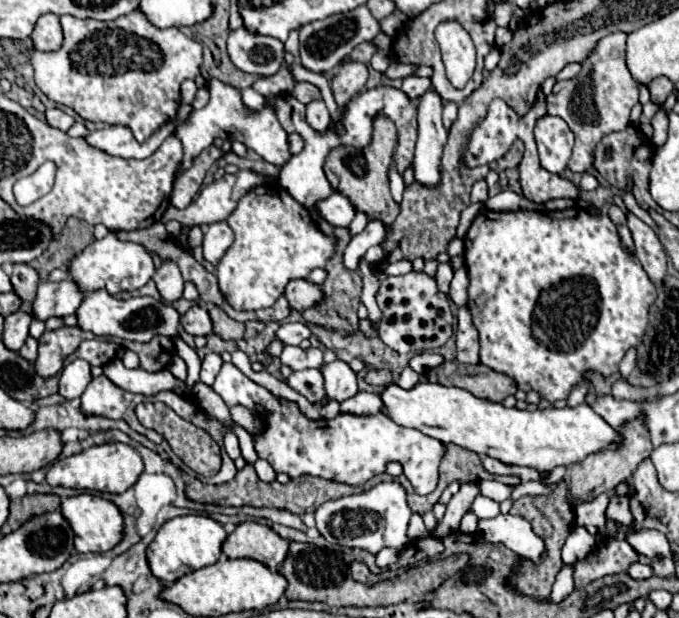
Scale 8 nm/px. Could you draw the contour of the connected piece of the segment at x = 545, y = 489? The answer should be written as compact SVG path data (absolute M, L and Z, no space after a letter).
M529 480L529 482L521 482L521 484L517 484L515 488L513 488L513 494L511 494L511 498L513 500L517 500L517 498L521 498L521 496L547 496L547 494L551 494L553 490L557 488L557 484L543 484L543 482L539 482L539 480Z

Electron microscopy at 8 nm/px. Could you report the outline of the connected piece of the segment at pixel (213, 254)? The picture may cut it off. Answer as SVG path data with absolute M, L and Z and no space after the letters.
M225 220L213 222L205 226L205 238L203 238L203 256L211 264L217 264L219 258L225 254L225 250L233 242L233 230Z

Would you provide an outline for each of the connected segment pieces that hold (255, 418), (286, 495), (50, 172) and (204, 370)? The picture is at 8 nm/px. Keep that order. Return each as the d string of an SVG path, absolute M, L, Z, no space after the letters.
M231 408L229 412L231 412L231 422L245 428L251 436L259 436L263 432L265 422L263 422L263 418L259 414L255 414L255 412L247 410L247 408Z
M247 464L243 470L237 472L237 476L227 482L227 484L217 484L217 486L207 486L203 482L191 482L187 484L187 496L191 500L203 502L203 504L221 504L221 506L275 506L275 508L285 508L289 512L295 514L303 514L303 512L315 512L317 506L321 506L323 502L327 502L327 498L341 498L343 494L355 494L355 492L363 492L369 490L371 486L375 486L375 482L381 480L391 480L393 476L389 476L387 472L373 476L367 484L363 486L349 486L349 484L341 484L335 480L325 480L325 478L315 478L315 476L299 476L299 478L291 478L287 484L279 484L275 482L263 482L255 468L251 464Z
M45 162L31 176L25 176L19 182L15 182L13 194L15 194L17 202L21 206L27 206L27 204L33 204L35 200L39 200L43 194L47 194L51 190L53 176L55 176L55 164L53 162Z
M213 352L207 354L205 360L203 360L203 366L201 366L201 382L207 384L207 386L213 386L215 376L221 370L221 364L223 364L223 360L221 360L219 354L213 354Z

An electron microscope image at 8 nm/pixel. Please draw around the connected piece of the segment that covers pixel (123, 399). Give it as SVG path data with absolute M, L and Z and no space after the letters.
M99 376L99 378L93 378L91 384L87 386L87 390L81 394L81 410L85 414L97 414L97 416L107 416L107 418L121 418L121 420L129 422L129 426L133 430L145 434L155 444L161 444L163 450L173 460L173 464L177 464L182 471L194 476L194 472L183 464L183 460L173 454L173 450L169 448L167 440L161 434L157 434L155 430L147 430L135 418L135 406L139 402L143 402L143 400L145 400L143 394L127 392L127 390L115 386L107 376Z

